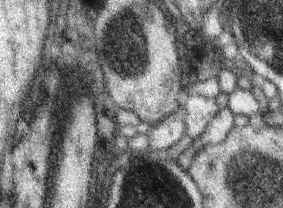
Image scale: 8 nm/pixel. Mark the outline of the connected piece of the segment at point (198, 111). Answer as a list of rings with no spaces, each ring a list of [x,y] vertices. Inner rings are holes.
[[[188,95],[184,104],[179,107],[184,112],[184,134],[190,139],[196,138],[218,111],[214,99],[200,95]]]

